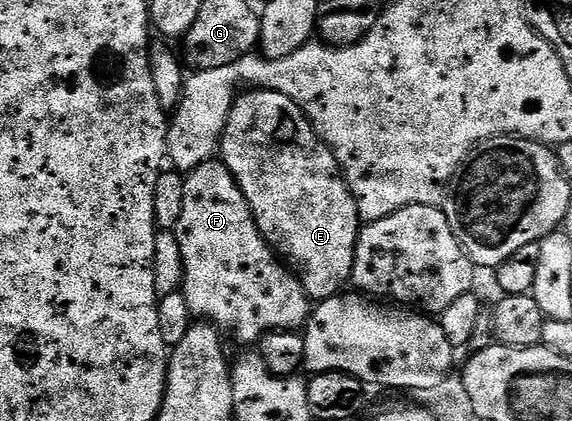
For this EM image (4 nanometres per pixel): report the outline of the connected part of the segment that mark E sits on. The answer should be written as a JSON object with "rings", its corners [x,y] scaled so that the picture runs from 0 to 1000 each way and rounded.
{"rings":[[[467,209],[435,211],[406,245],[383,359],[385,380],[430,466],[455,556],[514,634],[540,708],[561,717],[596,696],[615,660],[633,520],[580,356],[554,323],[531,261],[491,221]]]}

